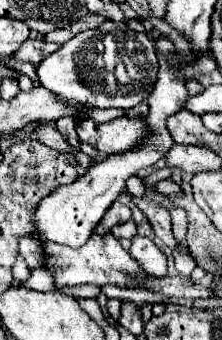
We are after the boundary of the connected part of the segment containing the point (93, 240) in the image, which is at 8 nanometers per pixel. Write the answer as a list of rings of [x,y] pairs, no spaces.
[[[93,233],[89,241],[83,247],[65,247],[59,243],[43,243],[45,251],[45,267],[53,273],[57,287],[73,287],[73,285],[117,285],[117,287],[137,287],[137,283],[131,283],[131,277],[143,277],[145,273],[137,265],[137,261],[131,259],[131,255],[121,247],[121,243],[111,235],[99,235]]]

